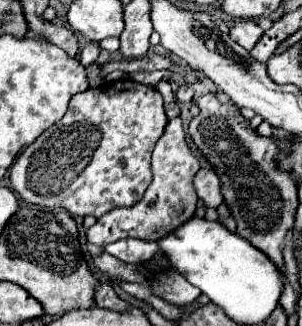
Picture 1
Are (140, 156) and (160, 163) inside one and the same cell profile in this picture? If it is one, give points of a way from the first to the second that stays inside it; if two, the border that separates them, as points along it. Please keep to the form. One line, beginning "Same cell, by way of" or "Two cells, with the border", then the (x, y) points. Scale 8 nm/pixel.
Two cells, with the border (97, 218), (102, 217), (113, 209), (132, 207), (135, 203), (141, 201), (152, 181), (152, 150), (161, 138), (161, 135), (163, 135), (168, 120)

